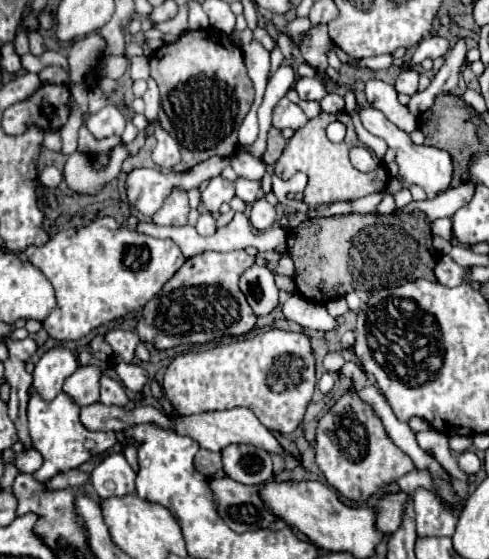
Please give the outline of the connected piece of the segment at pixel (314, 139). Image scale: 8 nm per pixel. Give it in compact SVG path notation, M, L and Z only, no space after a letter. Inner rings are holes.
M321 113L319 117L311 119L305 127L297 129L295 135L287 141L283 155L275 163L275 175L277 177L281 175L281 179L291 179L297 171L307 173L309 183L307 183L305 191L301 193L301 201L305 201L309 207L317 207L323 203L335 203L335 201L355 201L365 195L379 193L387 187L389 175L383 167L377 167L373 173L361 173L355 167L351 167L349 149L359 147L359 145L361 145L361 141L357 139L353 123L347 113L333 113L333 115ZM339 115L343 115L343 125L347 127L347 135L345 135L343 143L331 143L325 135L325 129L331 121L337 121Z

